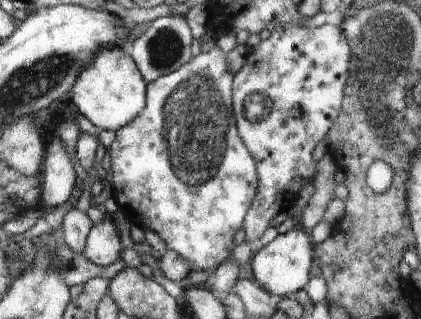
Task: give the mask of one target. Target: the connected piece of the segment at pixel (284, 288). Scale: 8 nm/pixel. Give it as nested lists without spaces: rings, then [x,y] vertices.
[[[293,228],[285,234],[278,234],[269,244],[263,246],[262,251],[257,250],[251,260],[254,281],[262,289],[267,289],[272,302],[293,297],[295,292],[299,292],[299,288],[309,282],[309,272],[313,264],[311,240],[305,232]]]

